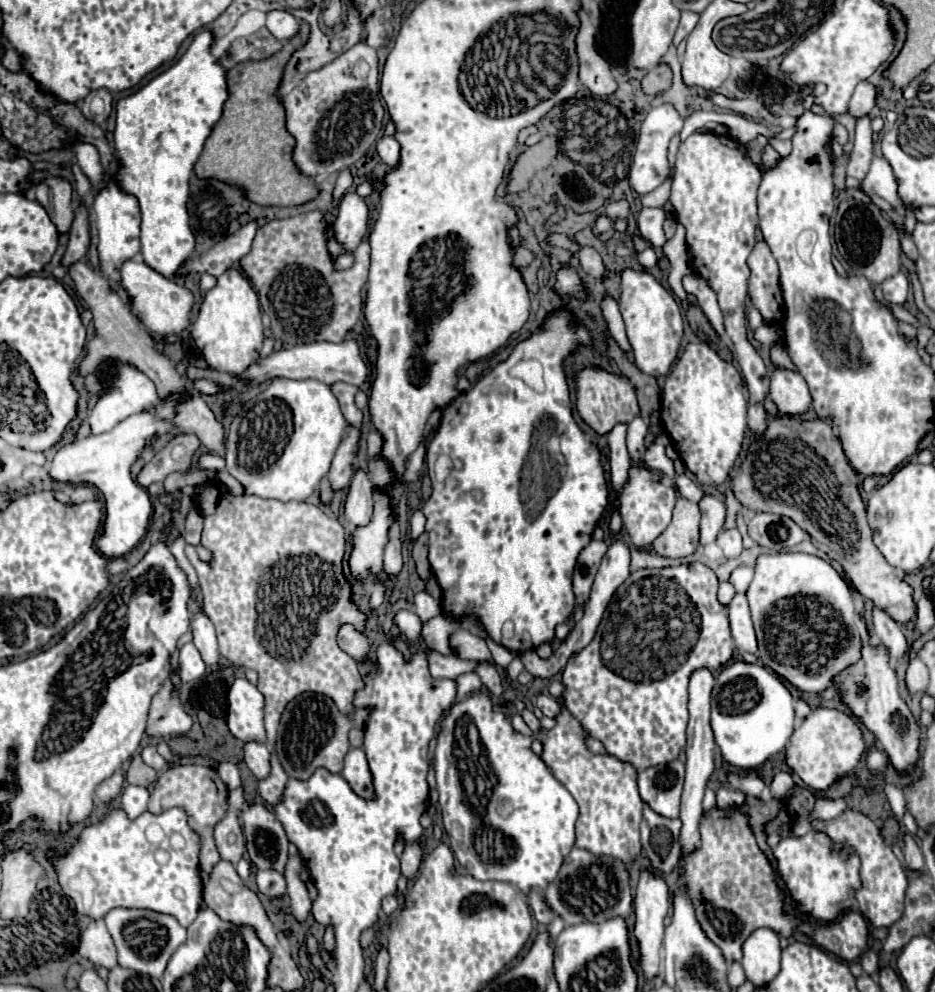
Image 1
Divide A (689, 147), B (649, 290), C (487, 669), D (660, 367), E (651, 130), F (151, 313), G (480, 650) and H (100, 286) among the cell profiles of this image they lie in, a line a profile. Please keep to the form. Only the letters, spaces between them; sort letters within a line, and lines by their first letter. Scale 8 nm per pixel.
A
B D
C
E
F
G
H

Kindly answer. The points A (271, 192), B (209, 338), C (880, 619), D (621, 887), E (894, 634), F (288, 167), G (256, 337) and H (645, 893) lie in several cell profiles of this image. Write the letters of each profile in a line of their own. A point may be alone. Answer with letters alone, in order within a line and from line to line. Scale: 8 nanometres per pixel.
A F
B G
C E
D
H

